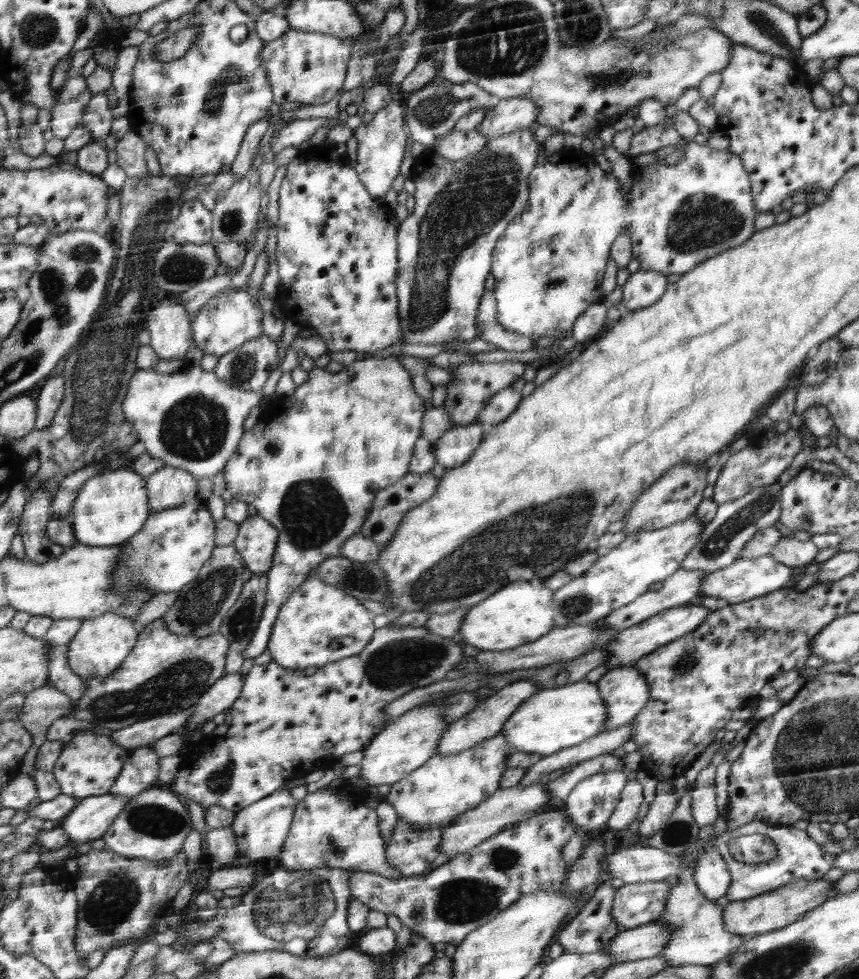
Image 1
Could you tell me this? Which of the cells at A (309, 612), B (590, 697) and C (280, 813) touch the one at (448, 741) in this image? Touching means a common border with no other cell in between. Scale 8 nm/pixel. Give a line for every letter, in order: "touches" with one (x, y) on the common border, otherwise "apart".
A: apart
B: touches (518, 707)
C: apart

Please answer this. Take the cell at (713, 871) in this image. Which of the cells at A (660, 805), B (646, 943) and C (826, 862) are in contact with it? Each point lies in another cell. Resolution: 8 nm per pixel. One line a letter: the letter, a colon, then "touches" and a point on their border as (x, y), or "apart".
A: apart
B: apart
C: touches (727, 869)

